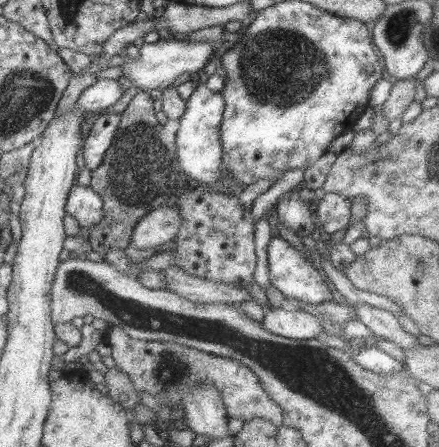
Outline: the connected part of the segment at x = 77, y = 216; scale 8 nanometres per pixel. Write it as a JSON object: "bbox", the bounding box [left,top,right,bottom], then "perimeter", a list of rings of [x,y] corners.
{"bbox":[65,184,104,228],"perimeter":[[[74,184],[70,189],[65,211],[78,222],[80,227],[90,228],[100,222],[104,211],[102,199],[88,186]]]}

